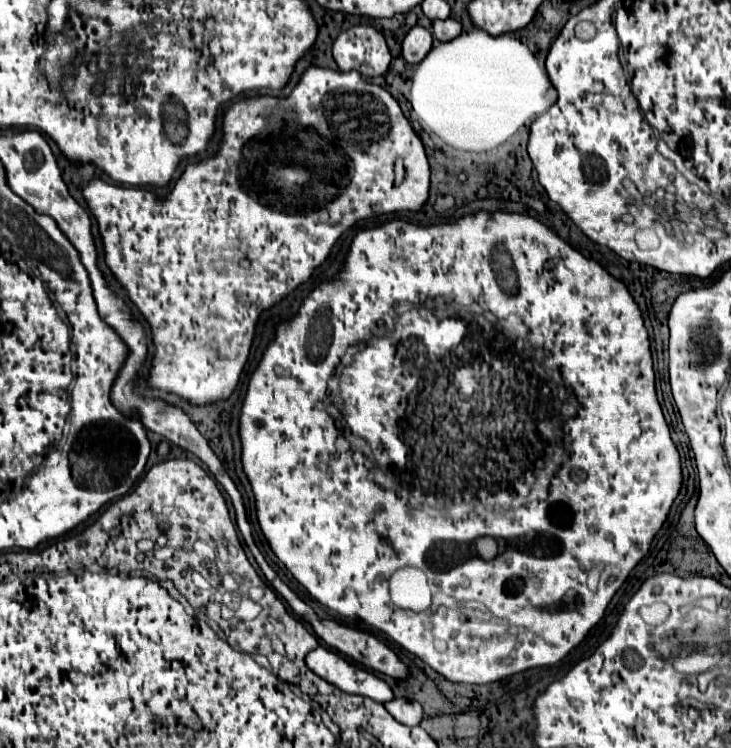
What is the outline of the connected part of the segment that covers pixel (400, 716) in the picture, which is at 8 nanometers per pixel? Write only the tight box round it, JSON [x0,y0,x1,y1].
[385,698,423,726]

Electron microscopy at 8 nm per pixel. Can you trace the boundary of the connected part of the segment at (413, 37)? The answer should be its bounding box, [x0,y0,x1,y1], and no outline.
[403,26,433,64]

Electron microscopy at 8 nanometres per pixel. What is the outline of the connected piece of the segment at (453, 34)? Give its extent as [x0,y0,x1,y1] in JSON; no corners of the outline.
[431,18,461,42]

